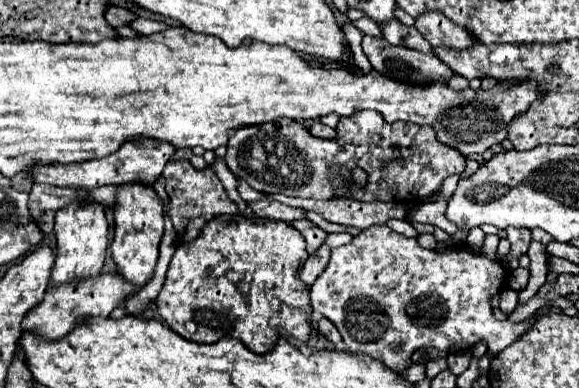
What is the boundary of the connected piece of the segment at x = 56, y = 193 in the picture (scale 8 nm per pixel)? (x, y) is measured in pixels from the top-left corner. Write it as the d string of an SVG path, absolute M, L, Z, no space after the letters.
M35 183L29 193L29 211L31 217L39 223L43 233L53 231L53 217L55 213L77 201L77 191L71 187L55 187L45 183Z

